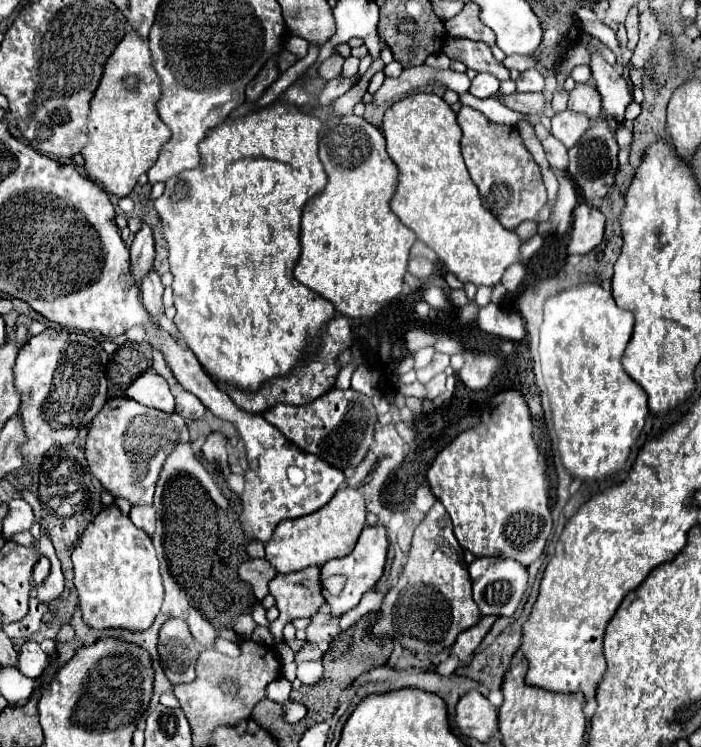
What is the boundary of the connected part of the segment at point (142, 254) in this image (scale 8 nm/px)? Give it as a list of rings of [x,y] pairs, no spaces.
[[[143,221],[139,233],[133,239],[131,245],[131,273],[135,277],[135,283],[139,285],[141,279],[147,275],[147,271],[151,271],[153,267],[153,257],[155,257],[155,249],[153,249],[153,231],[151,227]]]

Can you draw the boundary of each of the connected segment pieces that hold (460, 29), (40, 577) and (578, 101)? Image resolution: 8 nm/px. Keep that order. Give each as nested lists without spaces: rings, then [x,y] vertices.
[[[467,3],[461,13],[445,21],[445,29],[451,37],[465,37],[471,41],[483,41],[489,47],[495,45],[495,35],[489,27],[479,21],[479,11],[475,3]]]
[[[41,557],[37,567],[33,569],[33,581],[35,581],[35,585],[41,585],[47,577],[49,577],[49,559]]]
[[[577,83],[575,89],[569,93],[567,109],[573,113],[581,113],[587,119],[597,119],[601,113],[601,97],[597,95],[595,87]]]

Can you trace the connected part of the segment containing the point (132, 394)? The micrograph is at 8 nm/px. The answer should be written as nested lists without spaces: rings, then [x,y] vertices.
[[[145,371],[141,377],[137,377],[125,391],[125,397],[145,405],[159,409],[163,413],[175,411],[175,397],[169,391],[167,381],[157,375],[155,371]]]

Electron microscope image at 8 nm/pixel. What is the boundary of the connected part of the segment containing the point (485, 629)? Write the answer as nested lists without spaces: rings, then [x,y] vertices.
[[[495,615],[481,617],[481,621],[479,621],[475,627],[471,627],[469,631],[463,631],[463,633],[457,637],[455,645],[451,647],[451,655],[457,655],[457,657],[461,659],[461,665],[467,665],[467,663],[469,663],[471,653],[479,647],[479,643],[483,641],[483,637],[489,633],[489,629],[491,629],[491,625],[495,623],[495,619],[497,619]]]

